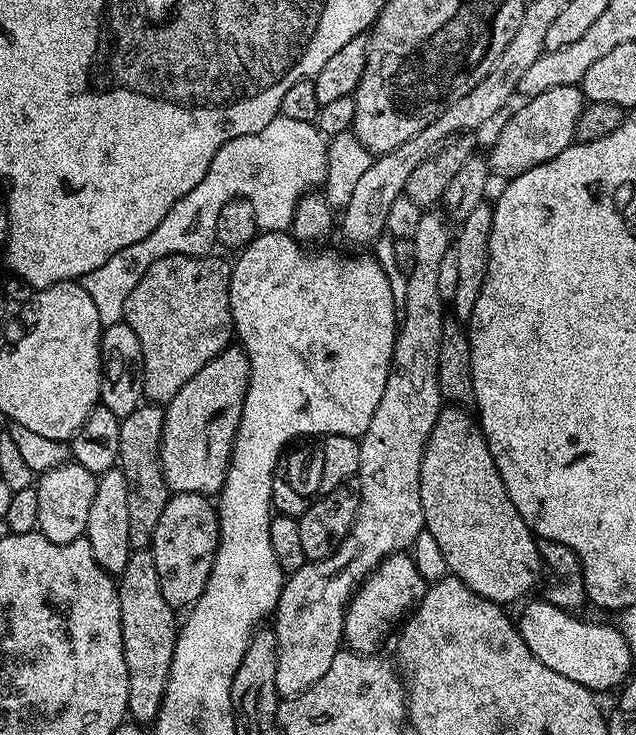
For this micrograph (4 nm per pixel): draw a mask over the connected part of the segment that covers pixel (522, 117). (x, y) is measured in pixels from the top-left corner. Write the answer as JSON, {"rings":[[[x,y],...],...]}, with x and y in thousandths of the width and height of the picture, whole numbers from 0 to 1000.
{"rings":[[[904,114],[896,117],[871,117],[871,122],[858,122],[858,128],[846,128],[822,137],[824,143],[794,166],[774,196],[774,208],[764,216],[772,238],[788,239],[788,246],[807,245],[811,239],[827,237],[827,231],[840,231],[840,226],[852,226],[865,220],[865,215],[877,215],[884,204],[890,204],[906,190],[909,161],[920,144],[917,125]]]}

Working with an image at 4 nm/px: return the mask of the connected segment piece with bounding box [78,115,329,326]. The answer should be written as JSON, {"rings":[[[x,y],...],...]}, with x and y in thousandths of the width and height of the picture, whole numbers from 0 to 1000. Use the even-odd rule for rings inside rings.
{"rings":[[[442,156],[432,158],[425,167],[412,171],[412,177],[406,177],[399,182],[357,190],[349,199],[349,204],[343,204],[343,210],[336,210],[336,220],[330,220],[330,231],[324,231],[318,248],[311,248],[311,253],[305,253],[305,259],[299,259],[299,264],[280,269],[280,275],[274,275],[274,280],[267,280],[267,291],[261,291],[261,297],[255,297],[255,302],[248,302],[248,313],[230,318],[230,324],[223,324],[223,329],[211,329],[211,335],[198,335],[198,340],[186,340],[186,346],[179,346],[179,351],[173,351],[168,356],[160,356],[160,362],[154,362],[154,367],[142,367],[142,373],[126,377],[123,384],[135,395],[135,400],[142,400],[148,418],[154,422],[159,442],[168,444],[193,437],[198,405],[204,405],[204,395],[211,395],[211,389],[217,389],[217,384],[223,384],[223,373],[230,373],[230,367],[248,351],[329,347],[340,332],[343,291],[349,286],[349,280],[355,280],[355,275],[373,269],[390,272],[393,280],[399,280],[403,287],[404,312],[418,316],[445,316],[458,312],[465,276],[481,263],[502,257],[511,249],[516,195],[509,181],[497,173],[495,167],[467,166],[462,161],[450,161]]]}

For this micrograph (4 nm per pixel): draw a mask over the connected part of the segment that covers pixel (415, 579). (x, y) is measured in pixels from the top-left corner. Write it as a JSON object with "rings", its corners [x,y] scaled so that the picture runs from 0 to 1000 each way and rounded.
{"rings":[[[643,752],[610,756],[560,801],[549,818],[541,838],[542,878],[566,891],[586,891],[619,849],[626,849],[638,834],[660,820],[671,796]]]}

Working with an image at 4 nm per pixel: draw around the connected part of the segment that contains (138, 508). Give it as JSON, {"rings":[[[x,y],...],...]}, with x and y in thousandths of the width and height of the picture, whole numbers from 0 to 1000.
{"rings":[[[223,547],[217,558],[211,558],[211,563],[198,563],[189,573],[186,635],[198,645],[198,661],[204,672],[204,743],[211,748],[226,748],[237,741],[248,705],[255,701],[255,694],[261,694],[267,673],[252,633],[256,578],[258,555],[237,547]]]}

